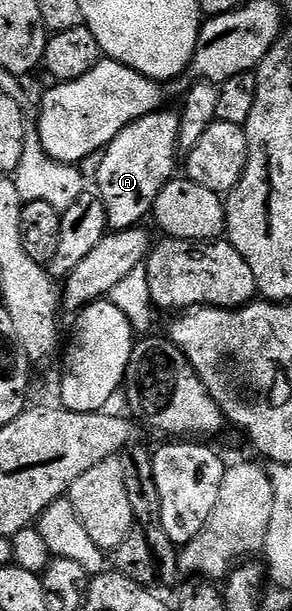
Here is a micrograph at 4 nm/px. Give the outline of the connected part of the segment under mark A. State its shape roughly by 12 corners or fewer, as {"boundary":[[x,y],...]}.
{"boundary":[[161,109],[103,148],[112,231],[143,224],[177,174],[180,116]]}

